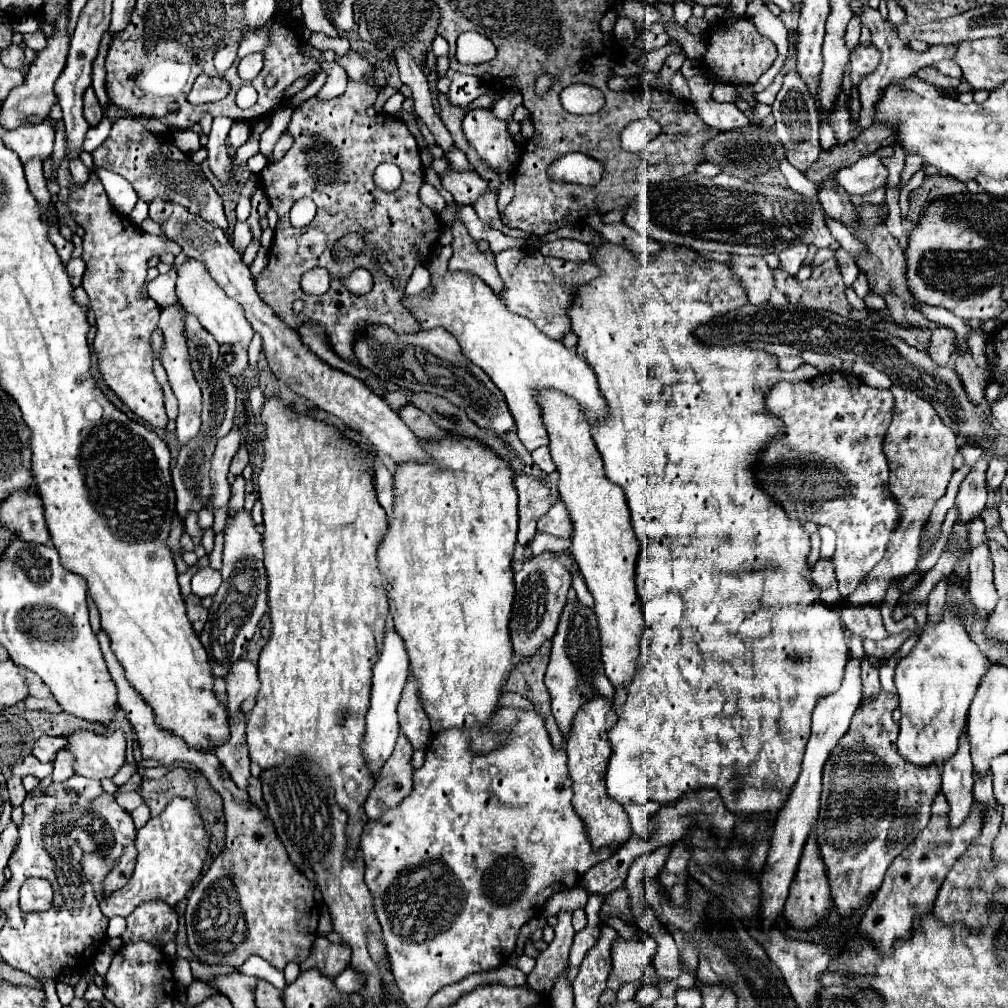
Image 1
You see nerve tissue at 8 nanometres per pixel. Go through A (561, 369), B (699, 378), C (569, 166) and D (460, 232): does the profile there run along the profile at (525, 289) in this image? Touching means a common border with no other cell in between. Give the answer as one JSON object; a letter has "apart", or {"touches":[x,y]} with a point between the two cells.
{"A":{"touches":[528,319]},"B":{"touches":[574,290]},"C":"apart","D":{"touches":[498,274]}}

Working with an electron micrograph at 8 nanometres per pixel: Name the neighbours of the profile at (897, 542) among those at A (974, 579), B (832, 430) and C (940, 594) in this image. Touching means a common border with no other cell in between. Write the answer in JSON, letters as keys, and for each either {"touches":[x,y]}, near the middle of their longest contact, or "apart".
{"A":"apart","B":{"touches":[888,489]},"C":"apart"}

